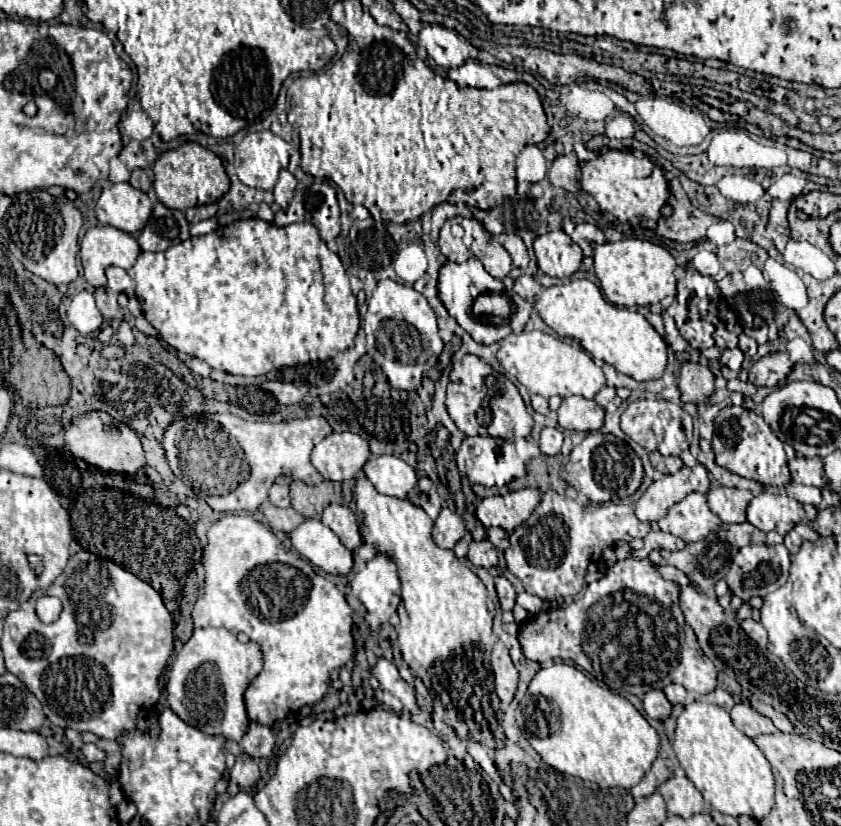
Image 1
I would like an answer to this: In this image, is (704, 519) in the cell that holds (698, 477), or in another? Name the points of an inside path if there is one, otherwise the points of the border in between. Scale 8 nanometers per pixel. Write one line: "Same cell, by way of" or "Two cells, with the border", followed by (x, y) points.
Two cells, with the border (655, 525), (658, 519), (666, 516), (668, 509), (672, 505), (679, 503), (690, 493), (707, 494)

